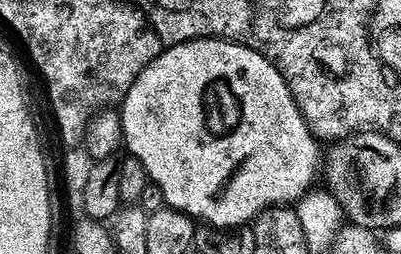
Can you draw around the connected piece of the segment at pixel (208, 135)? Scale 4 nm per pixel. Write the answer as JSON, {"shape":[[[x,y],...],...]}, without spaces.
{"shape":[[[194,38],[188,42],[168,45],[142,70],[137,80],[133,80],[118,115],[126,153],[138,165],[139,162],[143,165],[144,172],[151,177],[148,178],[150,185],[161,188],[164,203],[211,228],[243,228],[254,223],[260,214],[272,207],[286,207],[288,204],[298,203],[299,199],[314,187],[311,185],[315,182],[315,173],[321,170],[320,139],[312,134],[306,120],[301,116],[287,87],[285,75],[261,52],[225,38]]]}

